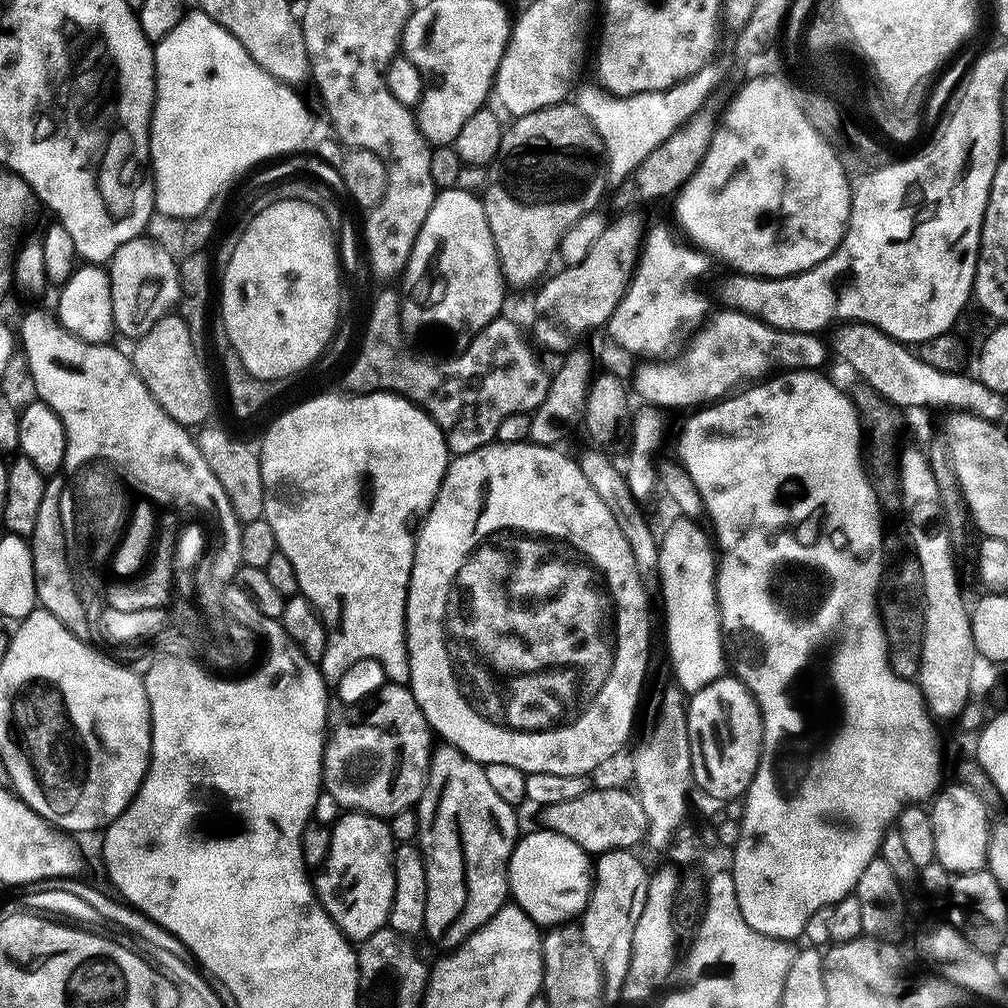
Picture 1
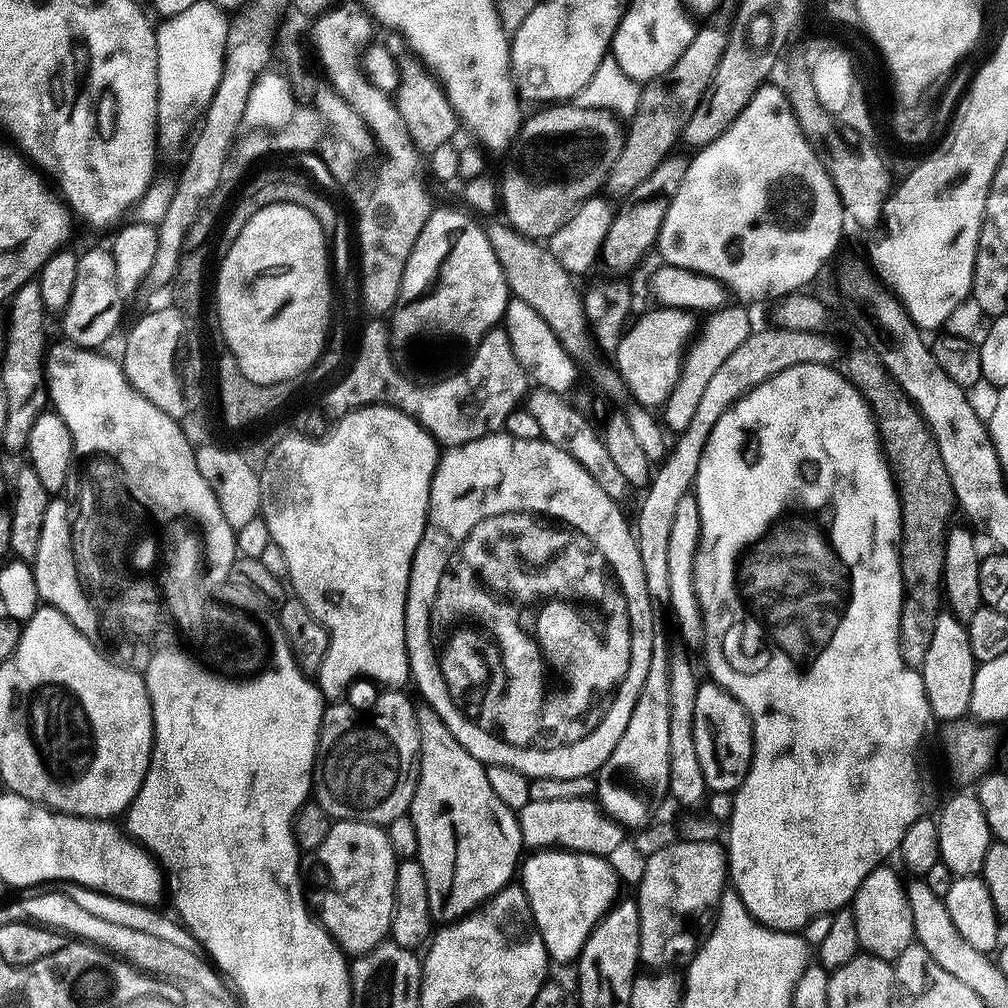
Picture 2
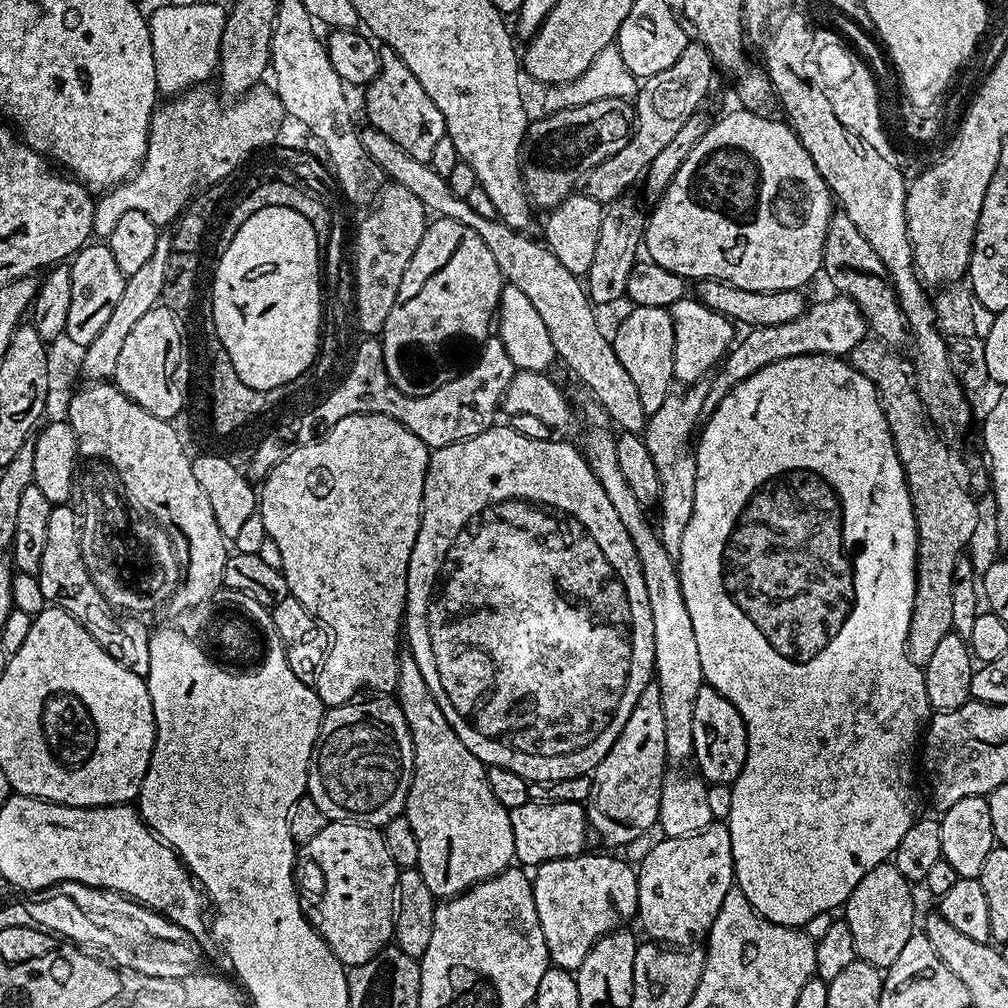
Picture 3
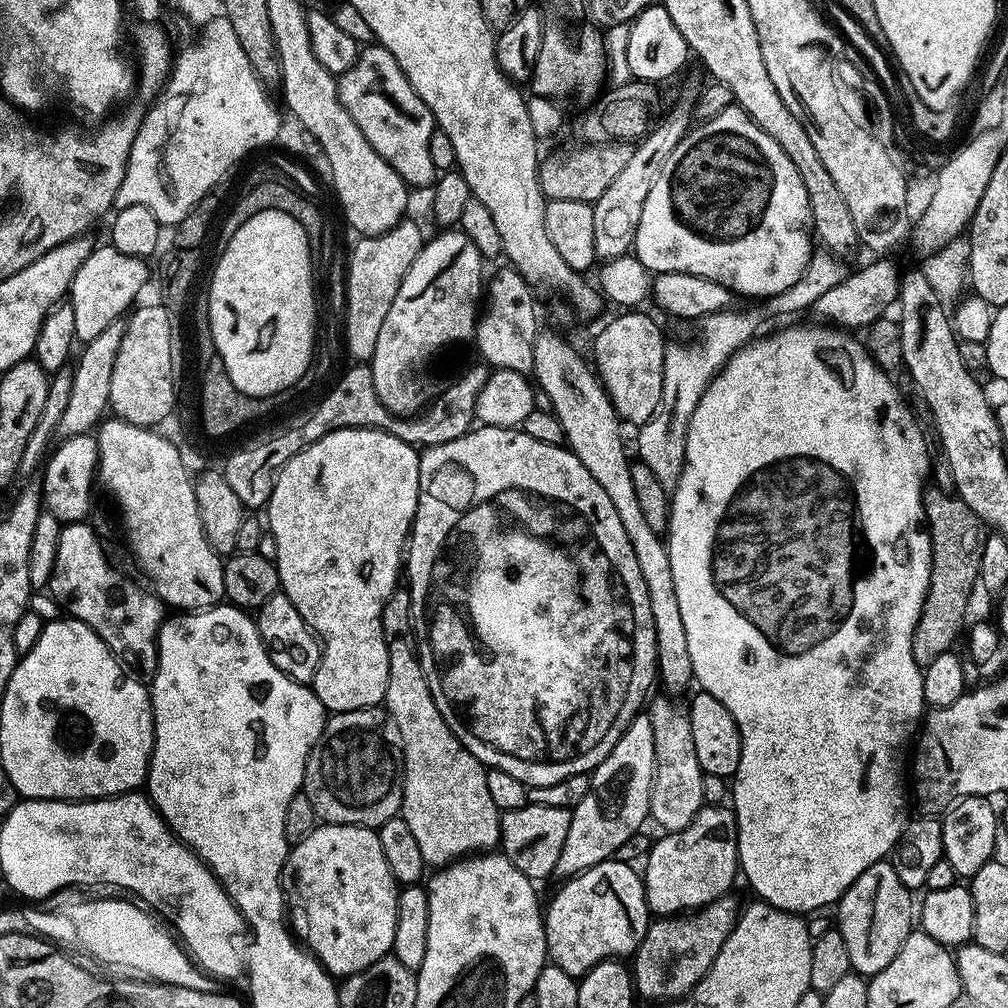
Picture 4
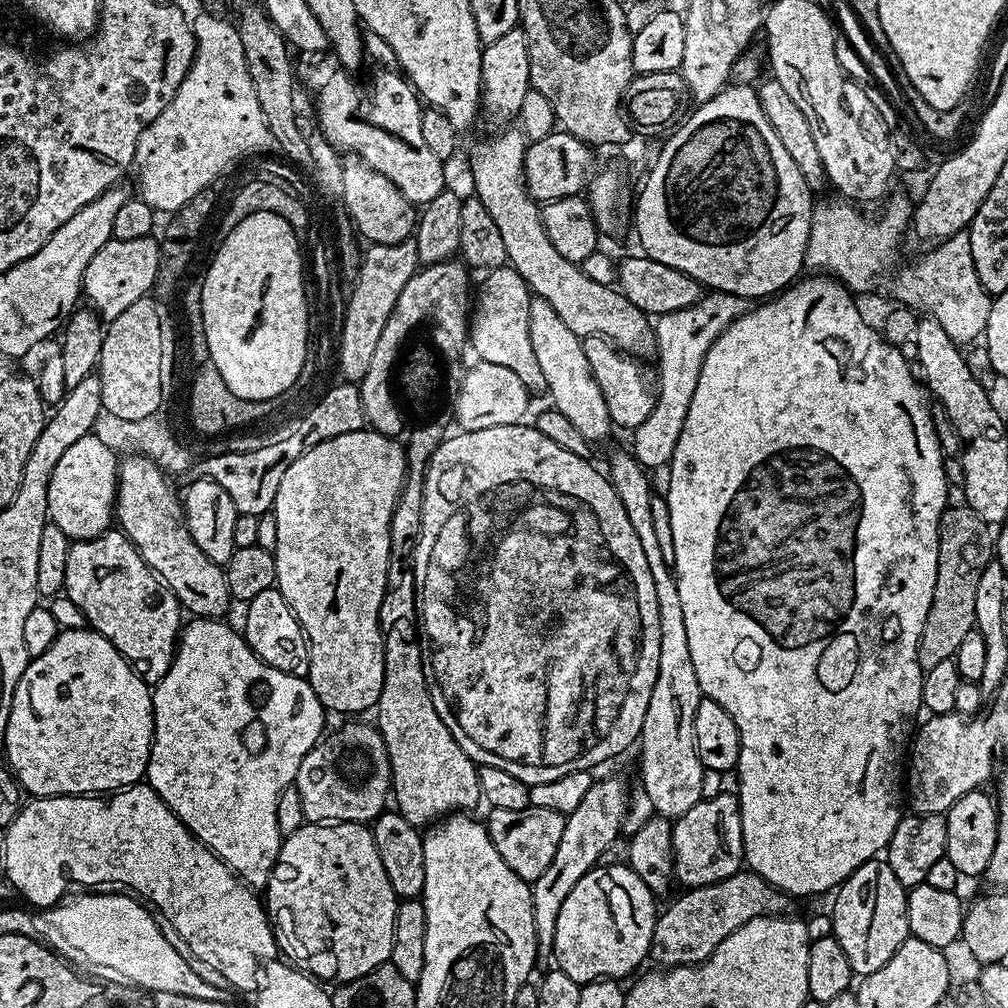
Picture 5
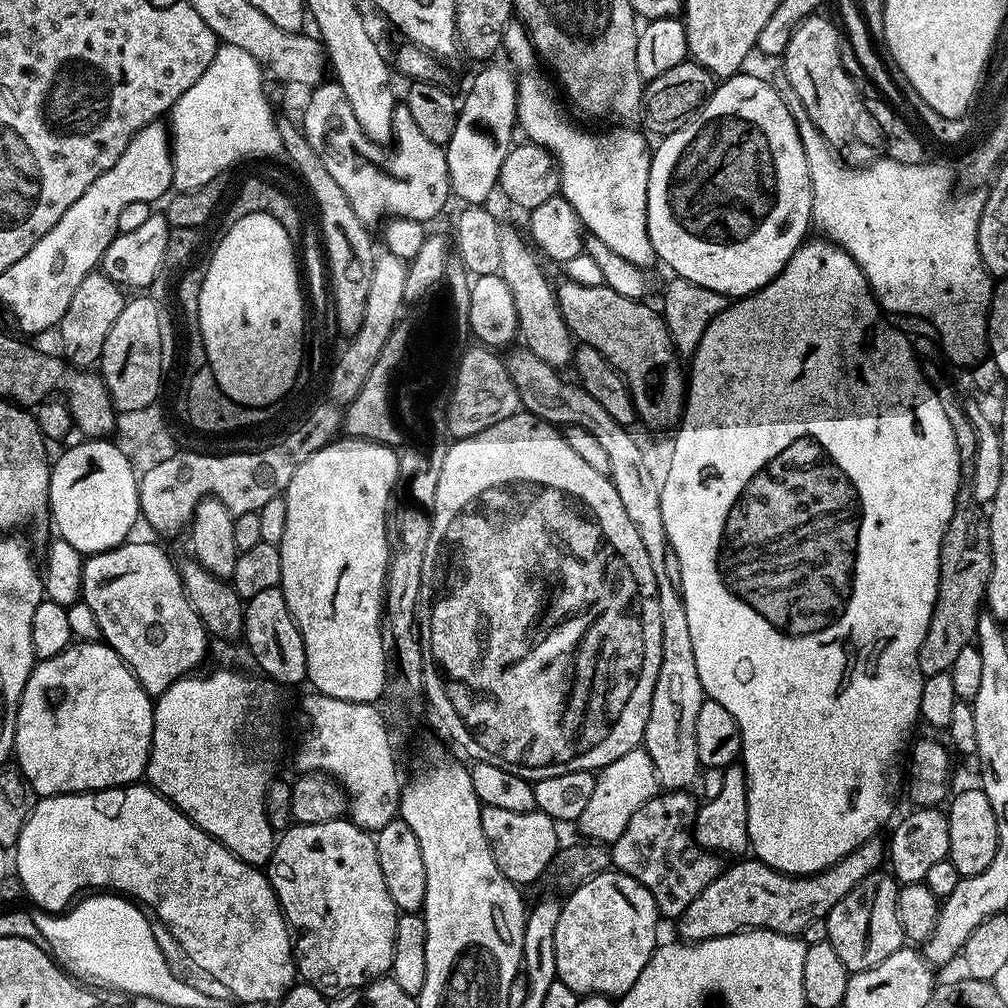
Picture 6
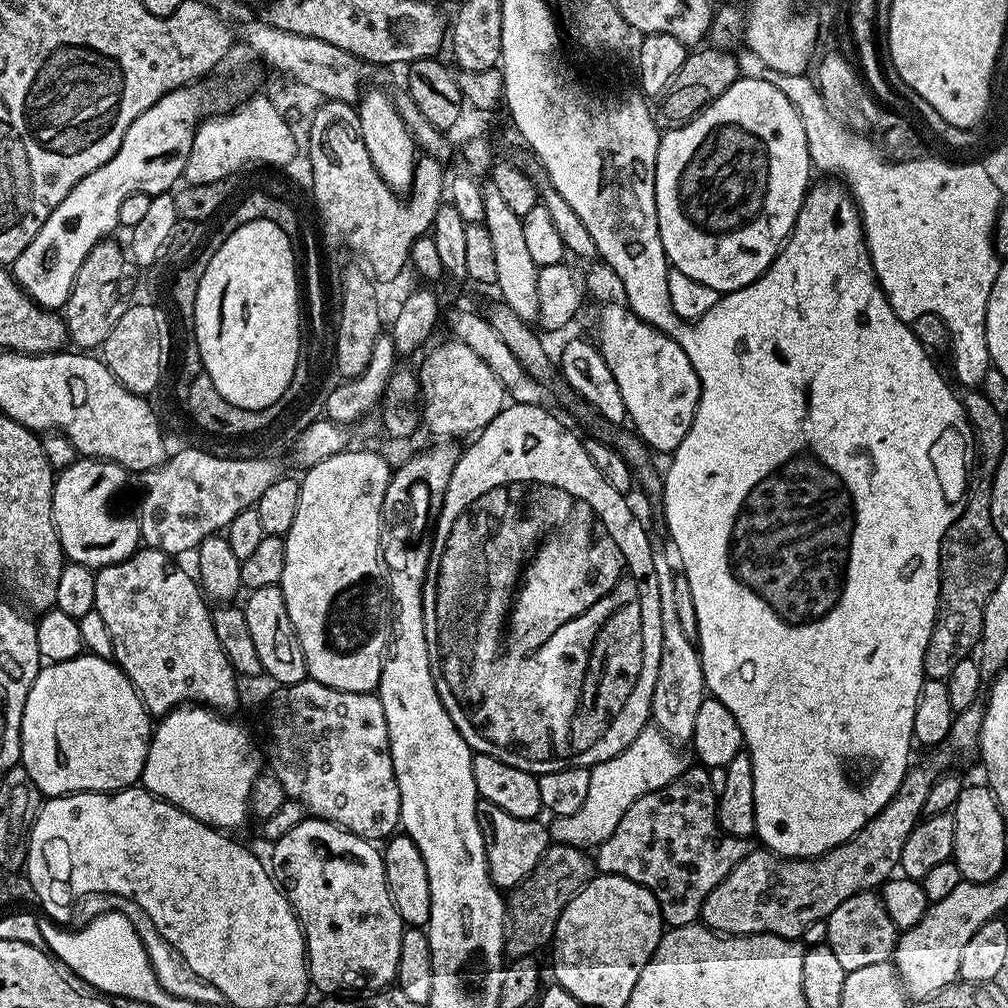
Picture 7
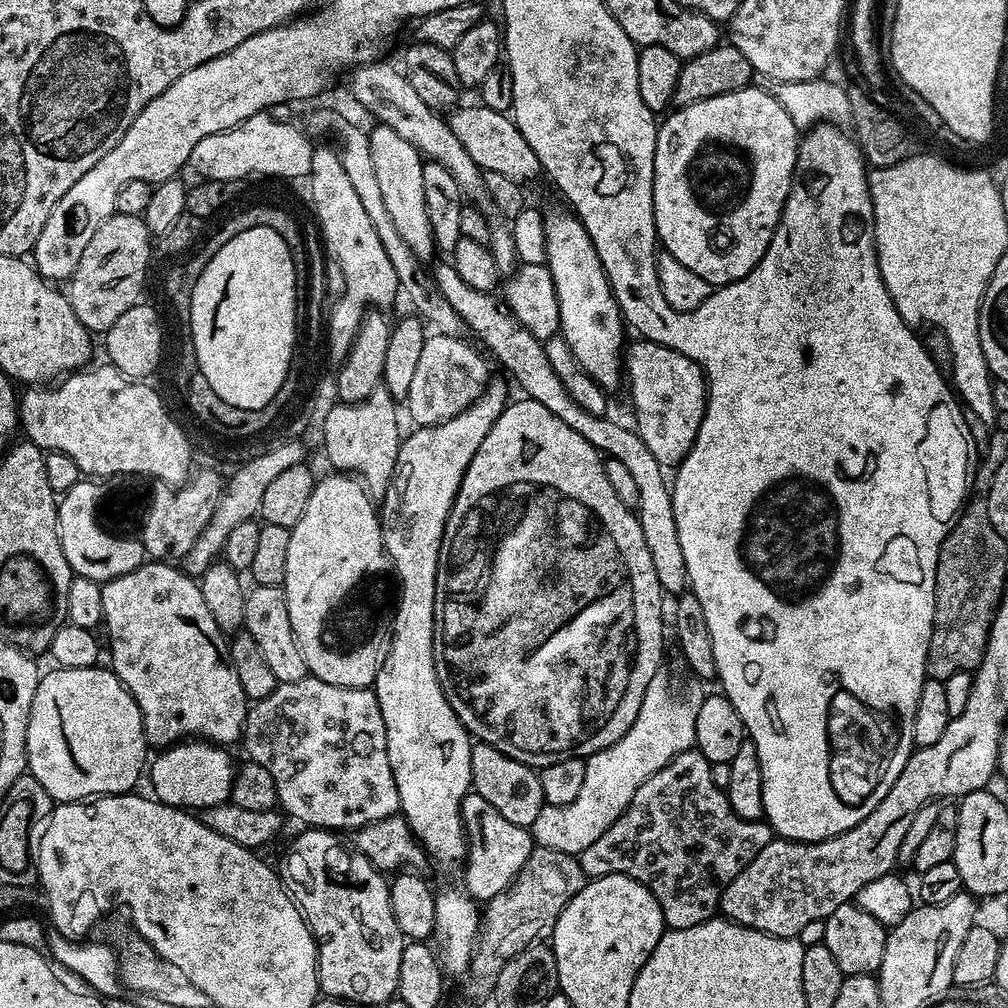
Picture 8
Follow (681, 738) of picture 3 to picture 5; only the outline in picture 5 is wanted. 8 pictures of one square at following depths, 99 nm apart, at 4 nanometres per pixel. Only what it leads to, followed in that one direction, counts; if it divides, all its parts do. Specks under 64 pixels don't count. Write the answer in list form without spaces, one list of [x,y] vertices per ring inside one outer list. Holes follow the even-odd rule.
[[[532,296],[530,300],[529,334],[534,357],[538,360],[542,376],[546,378],[547,395],[552,396],[551,407],[564,414],[589,442],[606,439],[614,432],[614,425],[606,410],[606,398],[602,398],[602,390],[598,390],[598,382],[594,382],[586,354],[582,354],[581,337],[570,330],[554,306],[540,296]]]

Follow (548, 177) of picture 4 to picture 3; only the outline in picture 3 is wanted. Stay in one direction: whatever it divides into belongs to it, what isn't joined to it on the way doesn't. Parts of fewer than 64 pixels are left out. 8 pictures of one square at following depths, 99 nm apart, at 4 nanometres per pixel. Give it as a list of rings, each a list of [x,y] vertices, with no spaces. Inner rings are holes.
[[[689,42],[682,50],[682,54],[678,54],[678,58],[674,62],[674,66],[666,66],[666,70],[658,70],[658,74],[643,77],[642,83],[638,88],[639,99],[635,101],[636,122],[632,130],[631,136],[623,141],[617,147],[613,156],[603,160],[601,164],[593,170],[584,181],[583,191],[590,198],[594,198],[602,205],[610,205],[619,200],[621,196],[629,191],[631,184],[639,185],[642,177],[647,173],[650,162],[654,162],[654,158],[658,158],[661,150],[674,139],[674,134],[678,134],[678,130],[682,130],[690,118],[690,114],[701,111],[704,99],[708,96],[708,91],[712,88],[712,72],[714,73],[714,65],[712,63],[712,55],[710,50],[706,50],[704,44]]]

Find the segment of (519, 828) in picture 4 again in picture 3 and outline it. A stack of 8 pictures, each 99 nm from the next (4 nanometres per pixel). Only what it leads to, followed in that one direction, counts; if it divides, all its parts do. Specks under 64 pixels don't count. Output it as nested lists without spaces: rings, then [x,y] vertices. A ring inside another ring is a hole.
[[[529,802],[511,809],[510,826],[514,830],[515,859],[521,865],[539,866],[551,860],[581,855],[590,837],[588,814],[584,804],[574,802]]]

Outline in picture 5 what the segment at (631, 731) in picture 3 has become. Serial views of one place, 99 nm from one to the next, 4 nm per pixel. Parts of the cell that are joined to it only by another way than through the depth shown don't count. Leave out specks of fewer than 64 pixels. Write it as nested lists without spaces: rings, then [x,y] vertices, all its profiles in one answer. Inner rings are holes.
[[[622,777],[613,780],[593,782],[586,798],[582,798],[578,810],[567,813],[562,842],[558,842],[558,850],[550,866],[542,874],[542,878],[531,881],[532,905],[534,906],[534,934],[536,935],[536,963],[551,965],[554,960],[554,930],[558,930],[558,914],[562,910],[562,902],[574,886],[578,886],[578,878],[582,878],[592,868],[600,864],[600,855],[610,842],[614,842],[624,826],[624,818],[630,811],[630,791]]]

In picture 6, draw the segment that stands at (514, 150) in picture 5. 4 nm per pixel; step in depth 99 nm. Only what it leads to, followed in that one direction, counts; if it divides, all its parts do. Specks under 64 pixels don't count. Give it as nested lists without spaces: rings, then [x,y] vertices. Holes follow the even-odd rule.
[[[570,279],[563,283],[557,283],[555,289],[566,326],[580,344],[594,346],[620,372],[628,383],[639,423],[648,428],[675,429],[684,415],[686,372],[680,369],[682,360],[672,345],[663,315],[643,299],[623,297],[604,283],[578,286]]]

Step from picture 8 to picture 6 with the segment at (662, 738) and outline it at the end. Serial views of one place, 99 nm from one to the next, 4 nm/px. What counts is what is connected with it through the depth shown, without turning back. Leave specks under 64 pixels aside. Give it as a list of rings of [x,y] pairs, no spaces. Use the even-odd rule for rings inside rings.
[[[643,747],[630,750],[630,754],[622,754],[622,758],[599,769],[594,794],[590,797],[586,810],[582,810],[578,821],[580,832],[584,835],[581,837],[610,846],[615,840],[622,838],[622,830],[626,830],[626,822],[630,822],[634,810],[638,810],[638,806],[645,804],[657,792],[656,771],[650,754]]]

